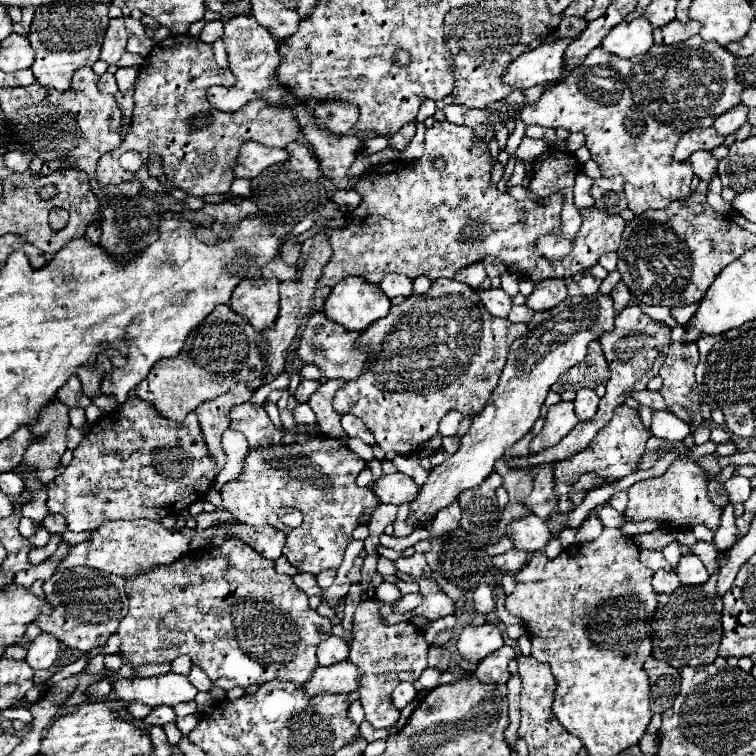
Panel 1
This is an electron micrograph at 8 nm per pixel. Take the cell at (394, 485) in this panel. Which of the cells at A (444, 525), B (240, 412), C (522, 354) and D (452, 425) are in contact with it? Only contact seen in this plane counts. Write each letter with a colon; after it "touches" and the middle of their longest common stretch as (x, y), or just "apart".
A: apart
B: touches (376, 495)
C: touches (416, 495)
D: apart

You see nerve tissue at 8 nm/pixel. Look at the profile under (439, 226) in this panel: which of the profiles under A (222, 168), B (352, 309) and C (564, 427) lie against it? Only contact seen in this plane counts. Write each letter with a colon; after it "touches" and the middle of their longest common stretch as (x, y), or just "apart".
A: touches (297, 119)
B: touches (357, 277)
C: apart

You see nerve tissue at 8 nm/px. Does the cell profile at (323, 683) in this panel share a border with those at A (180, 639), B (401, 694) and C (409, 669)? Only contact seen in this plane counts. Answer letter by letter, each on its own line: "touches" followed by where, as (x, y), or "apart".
A: touches (309, 674)
B: apart
C: touches (358, 671)

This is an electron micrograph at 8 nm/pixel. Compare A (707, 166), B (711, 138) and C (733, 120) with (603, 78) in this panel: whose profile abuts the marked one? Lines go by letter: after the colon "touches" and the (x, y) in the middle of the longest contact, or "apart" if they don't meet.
A: touches (691, 167)
B: touches (681, 137)
C: touches (725, 111)

